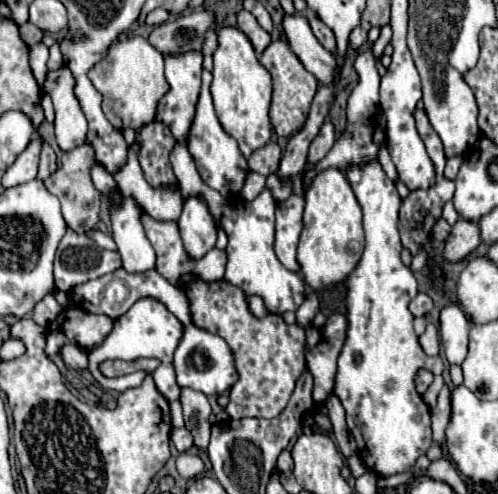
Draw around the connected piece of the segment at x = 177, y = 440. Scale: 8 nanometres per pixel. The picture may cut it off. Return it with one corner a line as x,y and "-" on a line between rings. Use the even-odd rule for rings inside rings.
182,427
182,429
172,429
170,439
172,439
172,443
176,445
176,449
178,449
180,453
186,453
186,451
190,451
190,449
194,447
194,439
192,439
192,435
190,435
190,431
188,431
186,427

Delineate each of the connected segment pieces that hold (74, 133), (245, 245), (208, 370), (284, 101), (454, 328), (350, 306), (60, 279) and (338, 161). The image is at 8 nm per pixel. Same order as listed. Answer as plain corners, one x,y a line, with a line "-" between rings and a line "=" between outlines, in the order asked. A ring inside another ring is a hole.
60,67
56,71
48,71
44,81
44,93
52,97
56,121
56,143
62,151
70,151
82,143
86,143
86,119
80,111
80,105
76,103
74,91
72,91
72,73
68,67
=
176,141
172,153
170,153
170,163
174,169
174,175
178,179
178,187
184,197
188,195
200,195
208,207
212,207
212,215
216,219
216,225
222,227
228,235
228,263
226,263
226,275
224,279
244,291
244,295
260,295
268,307
270,313
282,315
284,311
296,311
300,303
304,301
304,281
300,275
288,271
276,257
274,253
274,211
276,211
276,201
266,187
256,199
252,201
236,201
230,203
226,201
220,193
212,191
198,175
196,163
188,151
188,147
180,141
=
196,325
184,327
182,339
174,353
174,371
176,371
176,383
180,387
192,387
196,391
202,391
204,395
222,395
238,379
234,359
226,341
214,333
198,329
=
272,41
266,51
260,57
260,63
270,71
272,83
274,83
274,93
272,93
272,105
270,105
270,123
276,131
278,137
290,137
296,131
300,131
308,119
310,103
316,95
318,81
314,79
312,73
304,69
300,59
290,51
286,41
=
450,303
440,311
440,337
450,363
462,363
468,353
466,315
460,305
=
378,159
366,161
362,165
348,165
346,177
356,193
356,199
364,211
364,233
366,247
362,259
354,267
354,271
346,277
346,341
342,353
338,357
338,371
334,381
334,393
342,401
346,409
348,429
354,433
358,443
358,455
368,465
370,471
378,475
394,475
406,473
414,467
416,459
424,455
432,443
432,427
430,427
430,407
416,391
416,377
420,369
442,369
440,357
428,357
420,343
418,335
412,329
412,315
408,311
408,303
416,297
416,279
408,267
400,261
400,235
398,235
398,209
400,195
394,187
394,181
386,177
-
394,381
396,389
388,391
386,383
=
72,229
66,231
66,235
62,237
58,251
56,251
56,261
54,261
54,285
58,291
70,293
74,287
90,281
90,279
98,279
104,273
112,273
122,265
120,255
114,247
114,241
110,239
110,235
106,235
106,243
102,247
102,243
96,243
92,237
88,235
80,235
74,233
=
366,49
366,51
360,51
356,61
354,61
354,69
358,73
358,85
354,87
350,99
348,99
348,123
346,123
346,131
344,135
334,143
334,147
330,149
330,153
312,169
304,175
304,185
310,183
310,179
328,169
328,167
336,167
336,169
344,169
348,165
348,161
366,161
366,159
372,159
378,155
378,145
382,143
384,139
384,133
380,129
378,123
374,123
374,117
376,117
376,111
378,111
378,87
380,87
380,75
378,75
378,59
376,55

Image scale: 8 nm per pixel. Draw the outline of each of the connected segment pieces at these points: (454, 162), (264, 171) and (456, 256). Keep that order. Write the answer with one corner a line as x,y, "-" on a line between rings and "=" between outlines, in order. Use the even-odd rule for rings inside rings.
456,155
456,157
450,157
448,159
448,163
446,163
446,169
444,169
444,175
448,177
448,179
454,179
456,175
458,175
458,169
460,169
460,165
462,165
462,155
=
268,143
268,145
260,147
260,149
256,149
248,157
248,167
250,167
250,171
256,171
256,173
268,177
268,175
272,175
276,171
276,167
280,163
280,155
282,155
280,147
276,143
=
458,219
446,239
444,257
450,261
460,261
480,245
480,227
476,221

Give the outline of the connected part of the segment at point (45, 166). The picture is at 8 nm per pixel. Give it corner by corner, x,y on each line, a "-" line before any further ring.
44,143
44,145
42,145
42,153
40,153
40,169
38,169
38,179
48,177
54,169
56,169
56,155
54,155
54,149
52,149
48,143

